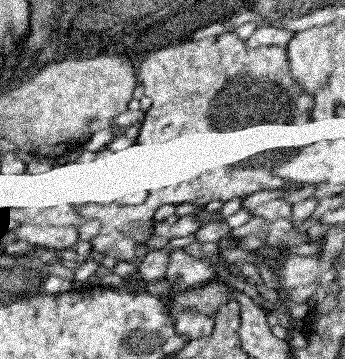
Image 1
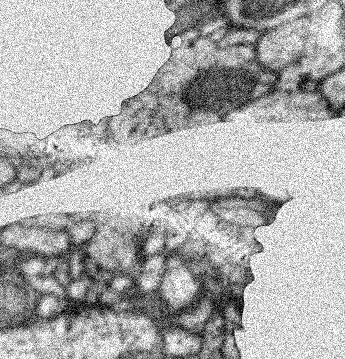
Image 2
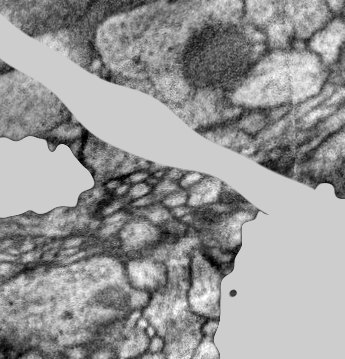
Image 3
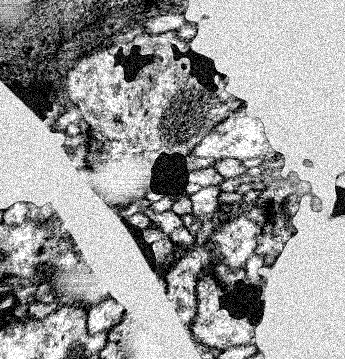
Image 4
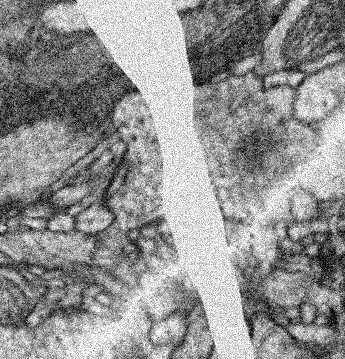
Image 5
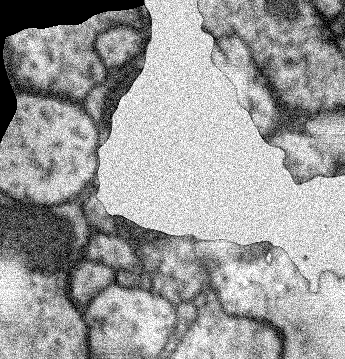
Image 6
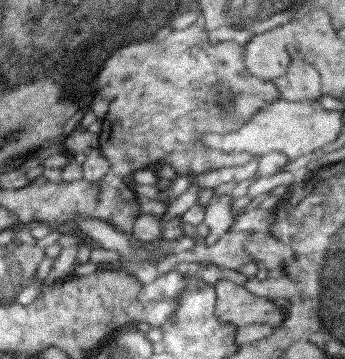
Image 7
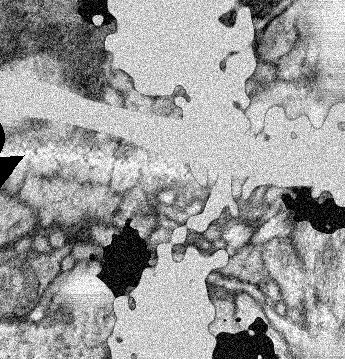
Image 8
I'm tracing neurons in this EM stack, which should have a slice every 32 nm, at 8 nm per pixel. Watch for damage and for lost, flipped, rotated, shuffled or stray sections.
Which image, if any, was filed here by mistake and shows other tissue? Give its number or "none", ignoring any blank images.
6

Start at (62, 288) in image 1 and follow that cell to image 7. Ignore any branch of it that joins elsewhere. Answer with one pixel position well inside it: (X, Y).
(29, 294)

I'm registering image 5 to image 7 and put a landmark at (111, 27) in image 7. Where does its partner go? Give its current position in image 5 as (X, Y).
(111, 74)

